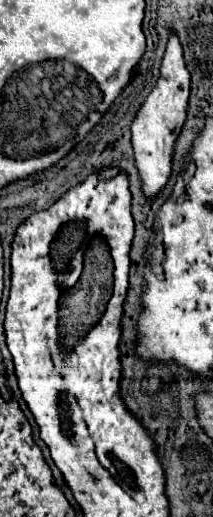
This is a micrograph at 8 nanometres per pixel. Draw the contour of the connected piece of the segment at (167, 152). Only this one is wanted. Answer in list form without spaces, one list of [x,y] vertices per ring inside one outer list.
[[[172,32],[162,68],[160,78],[154,86],[154,90],[148,94],[146,102],[142,104],[138,116],[132,122],[132,146],[134,146],[134,162],[138,168],[138,176],[142,180],[142,192],[148,200],[154,200],[164,186],[168,184],[168,178],[172,174],[172,156],[174,156],[174,142],[180,136],[180,130],[186,122],[186,110],[188,110],[188,98],[190,98],[190,74],[186,70],[184,58],[182,58],[182,46],[178,42],[178,36]]]

